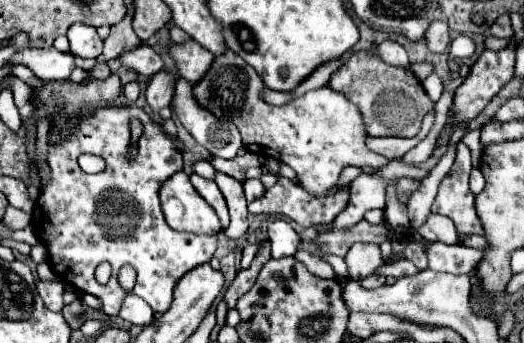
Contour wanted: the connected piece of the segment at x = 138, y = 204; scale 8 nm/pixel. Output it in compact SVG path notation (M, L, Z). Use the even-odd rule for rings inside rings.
M118 105L98 107L98 109L90 111L86 117L82 117L74 125L74 131L66 139L48 145L46 163L50 169L50 177L48 177L48 183L42 185L40 197L36 199L36 207L32 213L32 225L34 225L40 241L44 243L44 247L48 251L48 263L54 269L56 277L62 283L68 283L74 289L80 289L82 293L90 293L90 295L98 297L102 301L102 313L106 313L110 317L118 315L120 305L126 297L126 291L118 283L118 269L124 263L132 263L132 267L138 273L134 293L138 297L142 297L152 307L154 313L164 313L168 309L168 305L172 303L172 291L174 291L176 281L184 273L188 273L190 269L210 261L214 251L216 251L218 235L200 237L194 233L180 233L180 231L170 229L168 223L164 221L164 215L160 209L160 197L158 197L156 157L182 157L182 153L178 151L174 141L140 107L118 107ZM134 115L140 117L140 121L144 125L144 135L138 141L136 159L128 159L128 153L130 153L130 117L134 117ZM82 153L100 155L106 161L106 169L98 175L86 175L78 167L78 157ZM106 229L108 229L108 233L112 233L112 237L130 237L130 239L110 239L106 235ZM100 263L112 265L112 277L110 277L108 285L104 285L104 287L96 285L96 279L94 279L94 271Z

